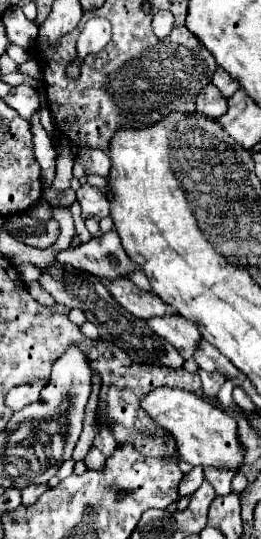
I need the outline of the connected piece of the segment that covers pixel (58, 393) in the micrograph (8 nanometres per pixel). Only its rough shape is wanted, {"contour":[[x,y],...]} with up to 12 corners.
{"contour":[[71,343],[21,419],[65,423],[71,457],[91,393],[91,365]]}

